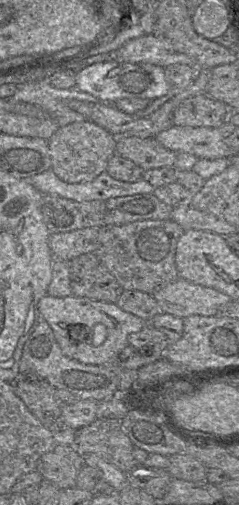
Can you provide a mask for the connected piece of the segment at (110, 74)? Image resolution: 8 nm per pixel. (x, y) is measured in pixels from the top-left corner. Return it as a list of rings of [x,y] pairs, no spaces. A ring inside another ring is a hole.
[[[104,61],[85,67],[76,73],[76,87],[93,95],[100,102],[113,104],[122,98],[154,100],[165,96],[172,88],[163,67],[150,63],[131,64],[118,61]]]

